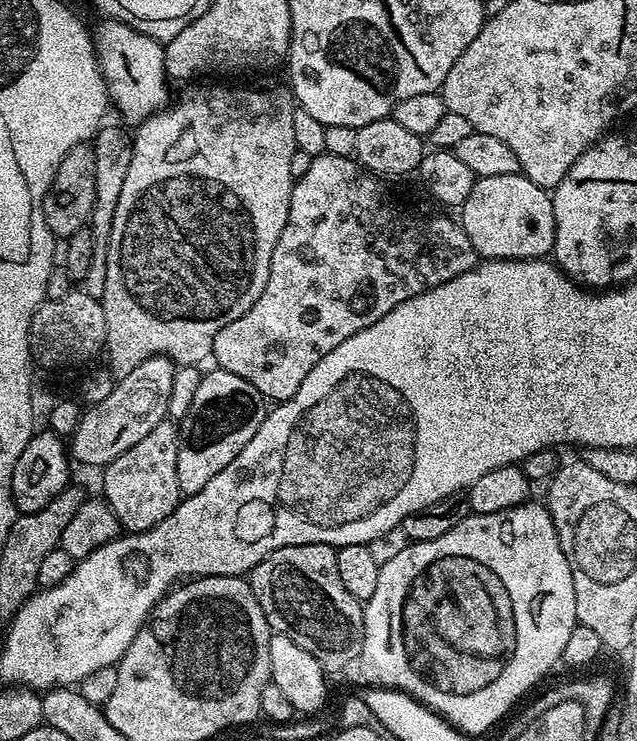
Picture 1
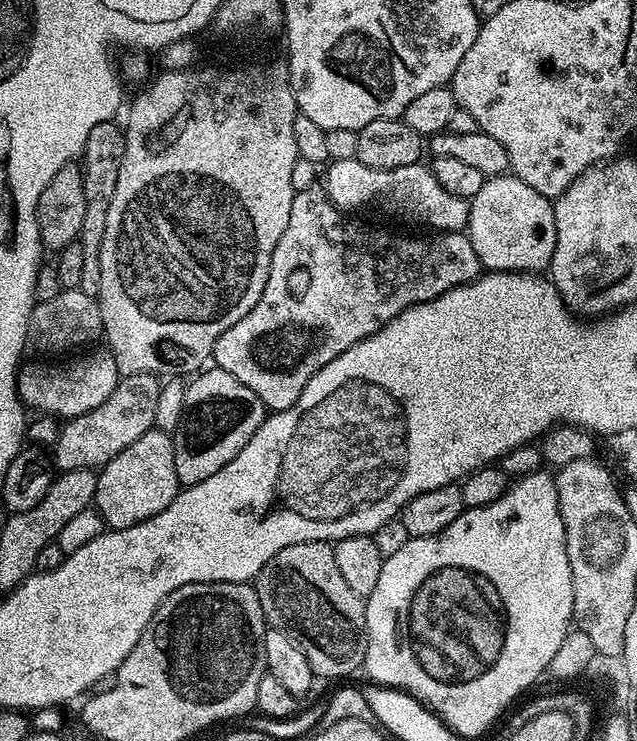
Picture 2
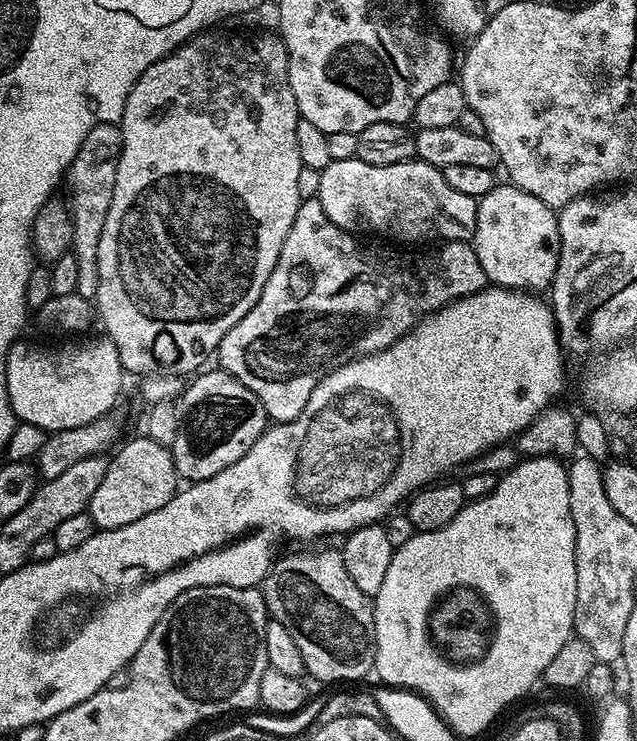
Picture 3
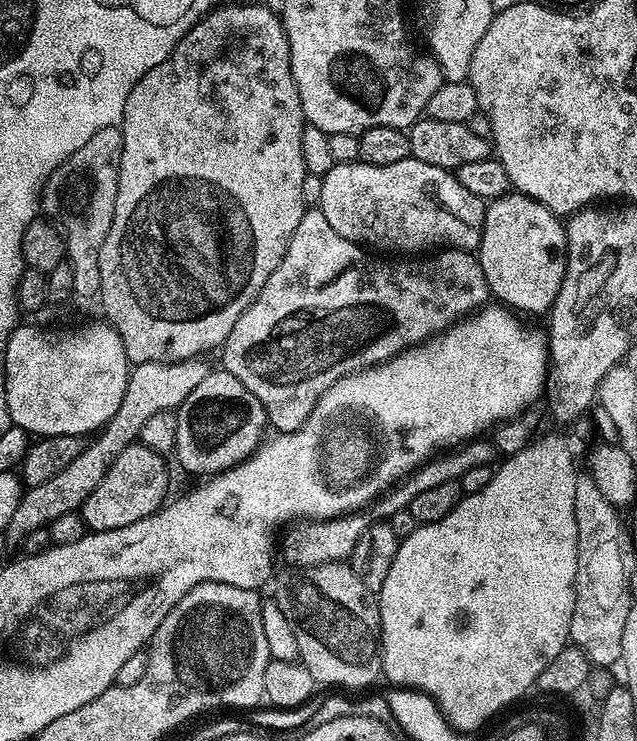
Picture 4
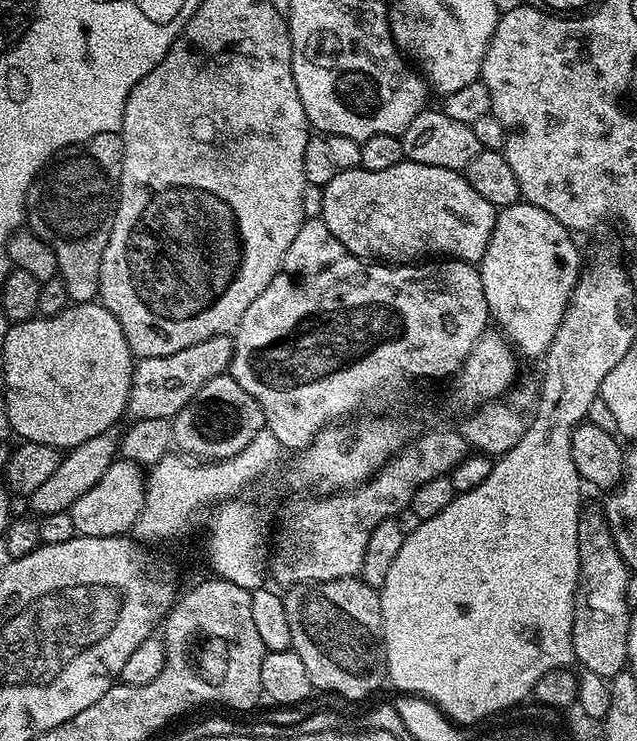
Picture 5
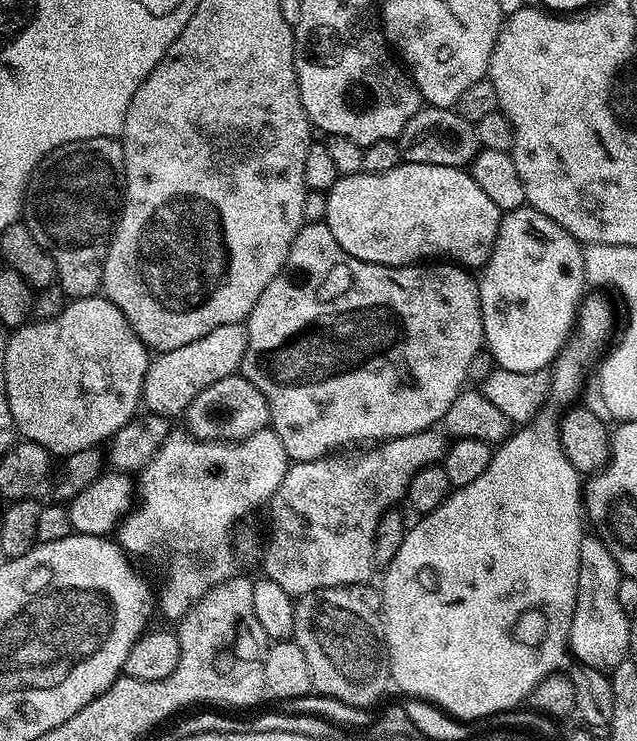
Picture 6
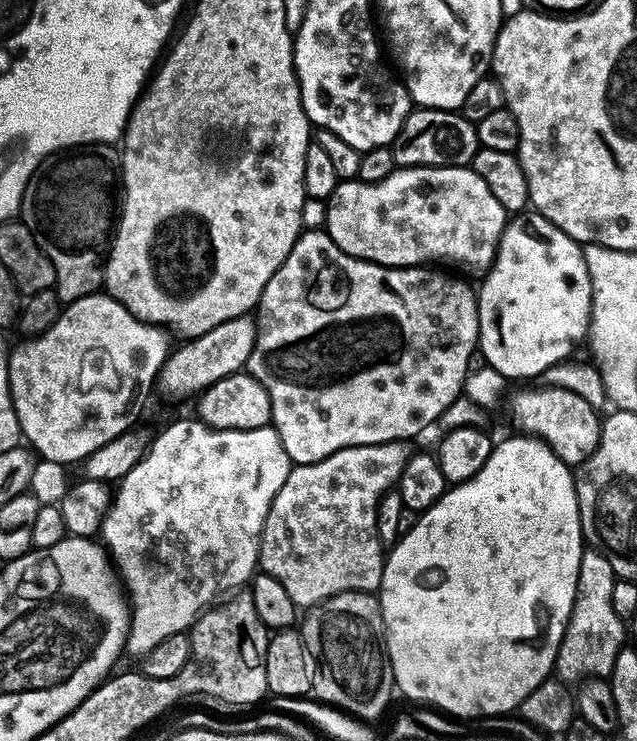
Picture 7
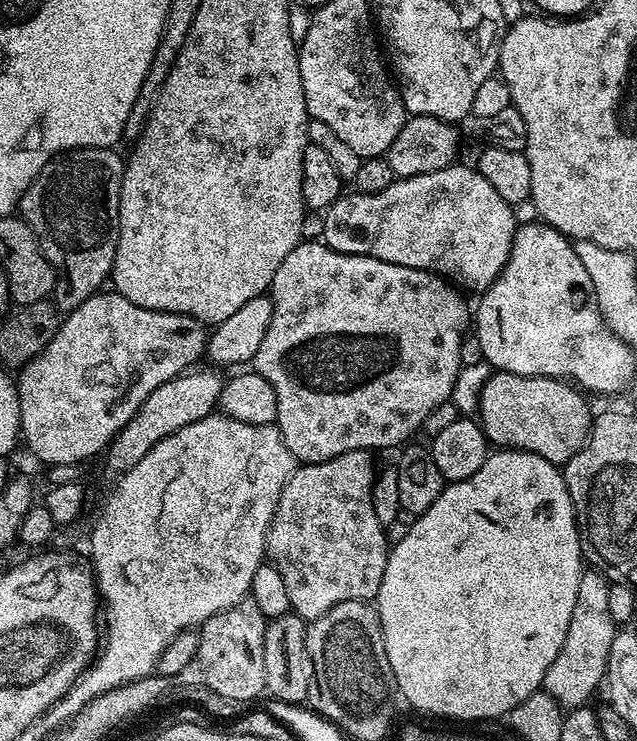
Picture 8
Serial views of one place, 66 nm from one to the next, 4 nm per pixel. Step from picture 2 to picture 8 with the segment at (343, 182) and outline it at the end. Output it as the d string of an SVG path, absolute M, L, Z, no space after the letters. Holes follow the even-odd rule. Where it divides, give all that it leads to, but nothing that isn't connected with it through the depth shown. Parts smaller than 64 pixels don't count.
M453 166L434 170L430 174L396 178L390 186L386 186L386 190L380 190L378 194L357 191L353 191L352 196L341 194L323 213L323 243L351 256L373 256L382 262L435 272L436 275L447 278L453 285L461 289L469 288L475 294L487 292L488 287L500 277L500 271L510 258L518 216L513 205L504 201L475 167L460 167Z

